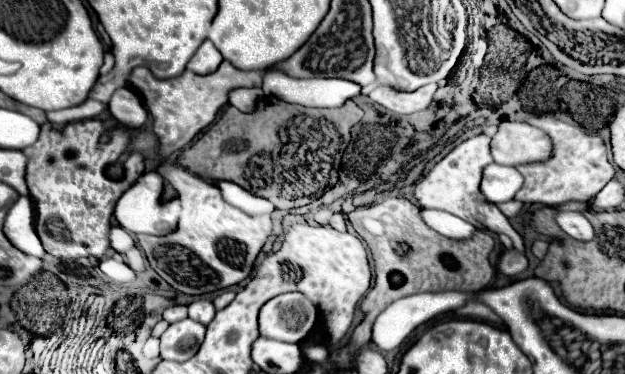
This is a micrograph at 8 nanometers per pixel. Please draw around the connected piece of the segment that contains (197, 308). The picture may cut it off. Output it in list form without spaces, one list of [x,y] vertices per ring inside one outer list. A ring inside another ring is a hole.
[[[198,299],[188,305],[188,317],[194,321],[200,321],[202,325],[208,325],[214,319],[214,313],[216,309],[210,299]]]

